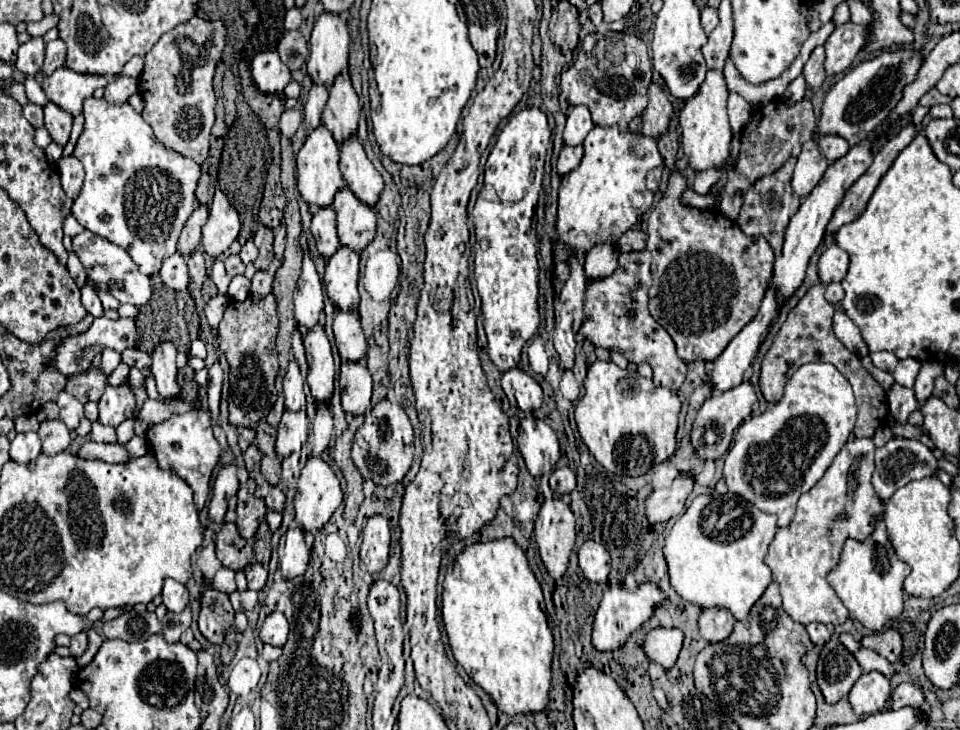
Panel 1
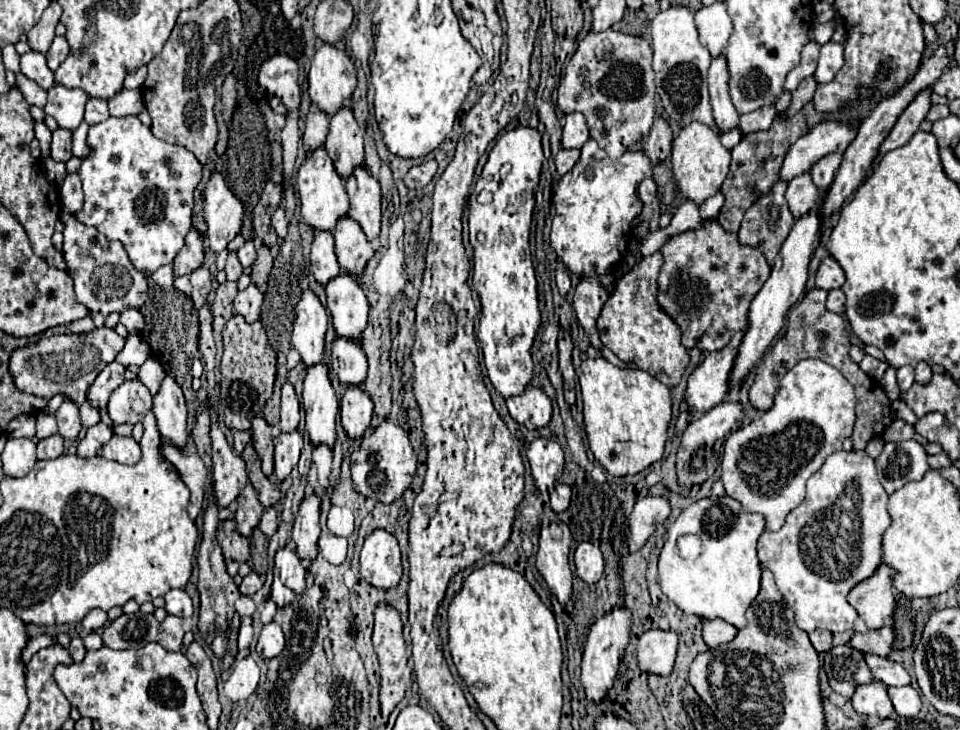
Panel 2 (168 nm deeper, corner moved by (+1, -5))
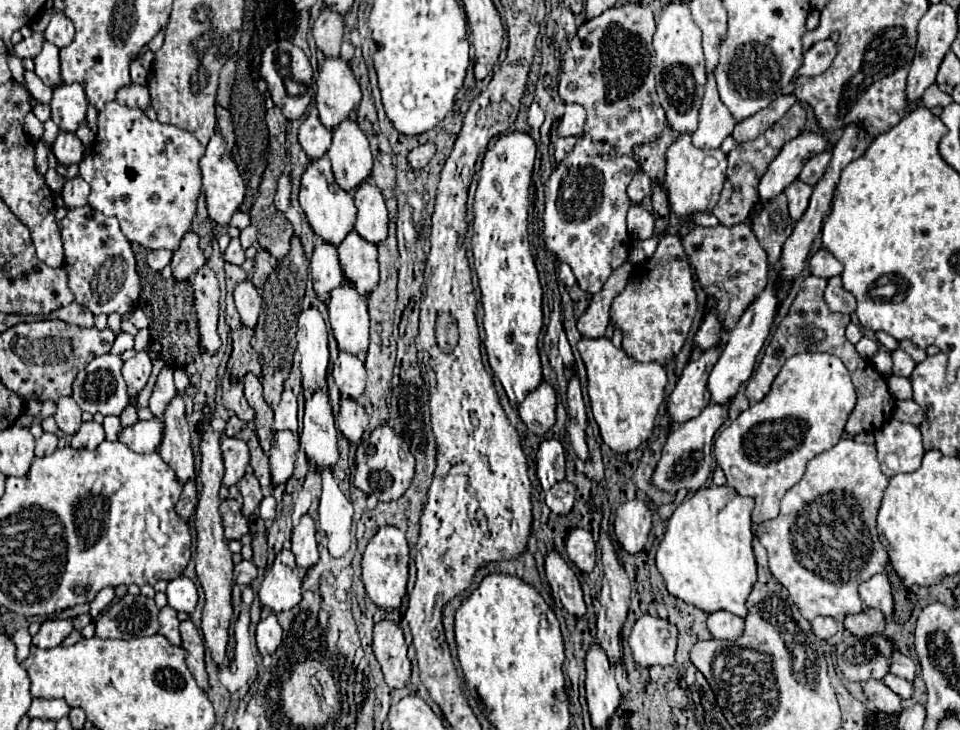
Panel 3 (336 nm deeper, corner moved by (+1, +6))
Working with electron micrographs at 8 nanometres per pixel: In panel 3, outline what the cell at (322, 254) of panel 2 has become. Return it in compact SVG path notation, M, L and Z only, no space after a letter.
M317 242L311 256L311 280L317 296L327 302L329 292L343 284L343 270L339 266L337 248L329 242Z

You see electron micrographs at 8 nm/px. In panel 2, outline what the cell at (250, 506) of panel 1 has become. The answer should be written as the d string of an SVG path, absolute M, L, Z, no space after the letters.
M247 483L247 487L241 491L241 495L237 497L237 503L239 503L239 509L237 509L237 513L235 513L237 529L239 529L239 533L243 533L245 537L249 537L251 531L259 525L265 507L263 507L261 501L257 499L257 493L255 493L255 489L253 489L251 483Z

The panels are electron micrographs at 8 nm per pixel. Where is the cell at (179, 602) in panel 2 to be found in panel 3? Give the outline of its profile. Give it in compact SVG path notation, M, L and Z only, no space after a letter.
M179 576L171 580L167 586L167 600L169 606L175 608L177 612L191 614L197 606L197 588L193 580L189 580L187 576Z

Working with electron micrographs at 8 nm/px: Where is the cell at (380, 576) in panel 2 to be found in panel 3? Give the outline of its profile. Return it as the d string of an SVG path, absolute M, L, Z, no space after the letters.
M395 526L379 528L363 552L361 566L363 566L365 590L369 598L383 610L395 610L401 606L401 598L405 596L405 586L407 586L407 564L409 564L409 548L405 534Z

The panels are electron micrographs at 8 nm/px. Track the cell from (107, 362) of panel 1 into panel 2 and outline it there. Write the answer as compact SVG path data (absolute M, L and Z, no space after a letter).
M113 361L97 375L97 379L87 389L87 401L91 403L91 407L95 407L97 411L107 411L109 395L125 381L123 373L125 373L125 367Z

